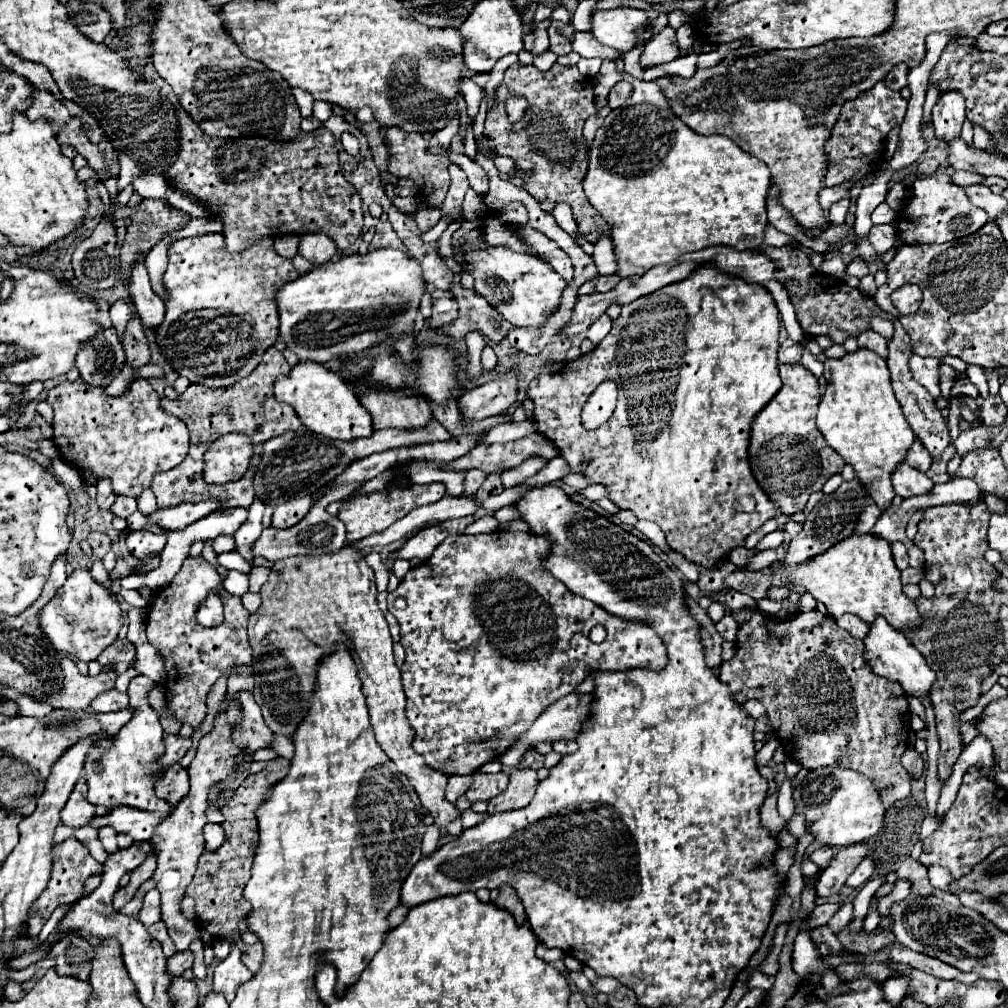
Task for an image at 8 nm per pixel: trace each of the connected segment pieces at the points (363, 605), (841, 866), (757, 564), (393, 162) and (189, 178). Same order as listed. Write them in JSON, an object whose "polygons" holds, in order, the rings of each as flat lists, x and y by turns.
{"polygons":[[[342,547,342,551,334,551,334,555,298,555,278,561,260,589,262,605,248,621,248,641,254,657,252,693,262,709,266,725,274,733,290,737,308,711,308,693,314,691,316,663,326,653,334,651,332,645,344,643,364,681,364,695,370,705,376,741,396,763,398,771,410,779,420,803,434,817,434,823,444,827,460,811,444,797,446,775,440,775,440,771,432,767,426,769,420,755,410,747,414,731,404,715,406,697,400,669,394,663,392,637,378,609,376,593,374,571,366,565,364,551,356,547]],[[854,843,850,847,844,847,836,853,832,863,824,869,824,873,816,879,816,893,820,899,830,899,840,893,840,889,846,885,848,875,858,867,858,863,866,855,864,843]],[[774,549,758,551,756,555,752,555,752,557,748,559,748,569,764,569,764,567,768,567,774,559,778,559,778,555,776,555]],[[390,127,384,135,386,143,392,147,392,157,388,163,388,171,396,177,406,177,412,179,420,191,420,197,430,205,430,207,440,207,442,201,446,199,448,187,450,187,450,175,448,175,448,157,442,157,442,153,430,153,428,151,428,141,424,139,422,133,408,133,400,127]],[[174,105,174,111,178,119,180,149,176,155,176,163,168,171,164,171,164,179,172,189,186,191,208,205,208,215,224,225,222,235,230,253,244,251,262,237,276,237,286,233,324,233,336,243,340,251,348,249,358,239,364,215,362,197,344,179,336,141,328,129,320,127,316,131,302,133,290,141,274,141,268,137,236,137,224,141,216,137,206,137,182,107]]]}

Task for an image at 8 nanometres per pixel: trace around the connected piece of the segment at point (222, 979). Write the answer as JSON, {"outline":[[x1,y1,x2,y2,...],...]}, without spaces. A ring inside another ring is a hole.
{"outline":[[234,947,226,959,222,959,214,969,214,991,222,993,228,1001,234,999,238,987,252,977,240,959,240,949]]}

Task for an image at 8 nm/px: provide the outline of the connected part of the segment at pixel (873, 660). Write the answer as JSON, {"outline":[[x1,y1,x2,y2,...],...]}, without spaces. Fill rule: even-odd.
{"outline":[[876,617,874,623,870,623,868,635,864,637,864,661,872,669,872,673,882,675,890,681,898,681,906,693,912,693,916,697,928,695,932,683,936,681,936,673,926,665,926,659,920,655,920,651,904,637,902,631,888,625,884,617]]}

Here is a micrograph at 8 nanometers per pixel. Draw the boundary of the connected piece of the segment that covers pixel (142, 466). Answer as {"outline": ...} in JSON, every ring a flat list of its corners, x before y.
{"outline":[[76,379,74,383,64,381,48,391,46,401,54,409,54,421,52,421,52,441,62,457,64,463,76,467,80,473,90,471,96,481,108,479,112,483,112,489,116,495,128,495,138,497,142,489,150,487,152,475,158,471,166,471,176,467,184,461,188,453,188,429,186,425,176,419,174,415,162,411,160,397,152,389,152,385,146,379,136,379,132,387,120,397,106,395,104,387,92,387,84,383,84,379]]}

